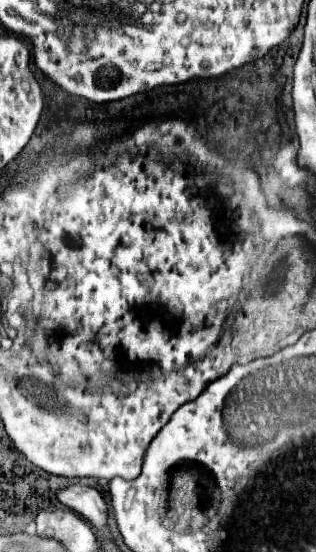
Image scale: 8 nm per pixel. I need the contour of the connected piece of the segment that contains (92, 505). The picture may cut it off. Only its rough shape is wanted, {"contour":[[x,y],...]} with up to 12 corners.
{"contour":[[70,485],[58,501],[104,531],[106,503],[96,489]]}

